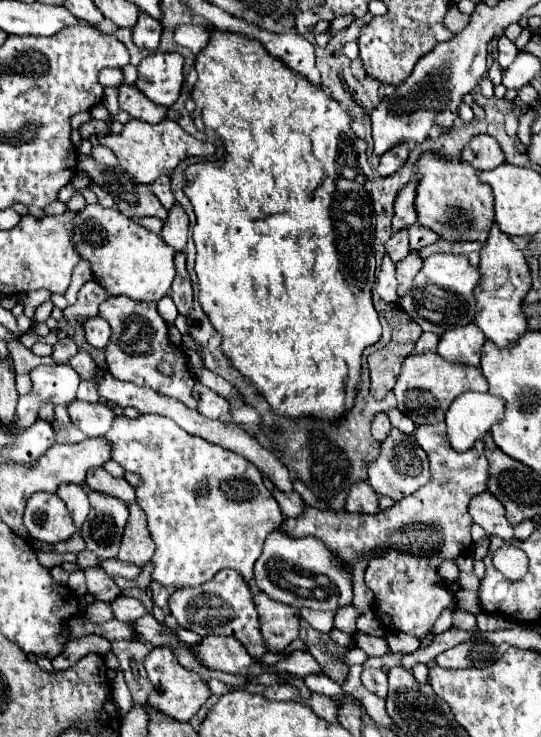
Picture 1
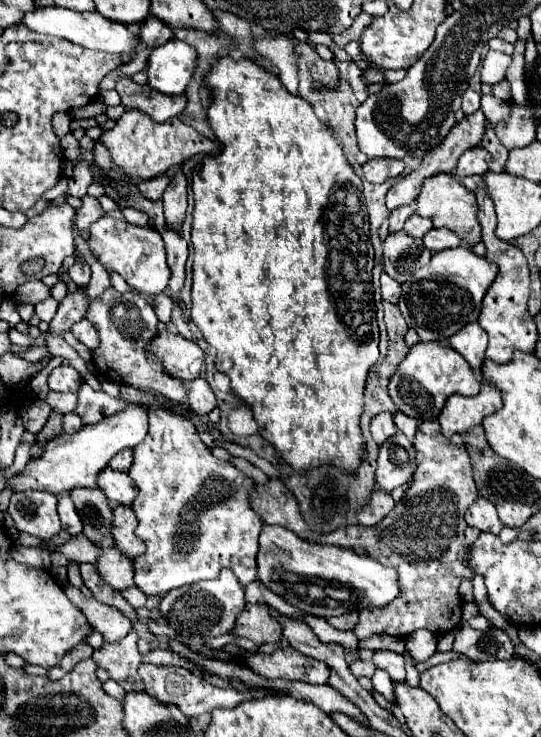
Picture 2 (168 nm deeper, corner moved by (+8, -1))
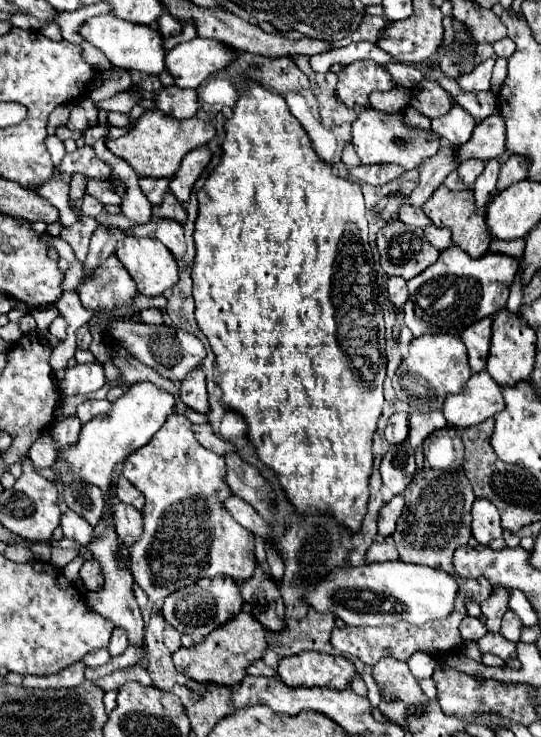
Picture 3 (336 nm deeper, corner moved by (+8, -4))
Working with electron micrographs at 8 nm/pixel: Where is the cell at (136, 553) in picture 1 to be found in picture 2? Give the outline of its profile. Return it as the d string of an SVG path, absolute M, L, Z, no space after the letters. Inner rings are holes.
M115 506L113 508L113 538L115 546L121 548L127 556L135 558L145 552L145 542L135 534L137 518L131 506Z

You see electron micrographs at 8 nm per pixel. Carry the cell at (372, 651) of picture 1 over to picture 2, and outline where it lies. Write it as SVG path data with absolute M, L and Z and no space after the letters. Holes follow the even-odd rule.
M377 650L373 656L373 664L381 670L387 670L393 682L405 682L405 658L401 654Z

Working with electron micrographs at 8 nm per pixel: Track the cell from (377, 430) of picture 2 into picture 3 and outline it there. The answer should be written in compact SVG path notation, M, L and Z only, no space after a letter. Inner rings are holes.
M395 413L387 419L385 439L387 443L403 443L407 439L407 413Z

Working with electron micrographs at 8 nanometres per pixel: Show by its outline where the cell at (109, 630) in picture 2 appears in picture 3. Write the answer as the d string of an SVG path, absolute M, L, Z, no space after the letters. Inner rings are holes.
M115 627L113 633L111 633L111 641L109 641L109 651L111 655L121 655L129 645L129 639L127 639L127 633L121 629L121 627Z

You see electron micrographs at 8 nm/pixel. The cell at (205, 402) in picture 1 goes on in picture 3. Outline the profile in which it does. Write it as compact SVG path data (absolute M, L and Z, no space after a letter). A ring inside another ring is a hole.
M195 369L191 377L179 383L179 397L181 401L197 411L197 413L207 413L209 411L209 401L207 401L207 389L205 389L205 373L203 369Z

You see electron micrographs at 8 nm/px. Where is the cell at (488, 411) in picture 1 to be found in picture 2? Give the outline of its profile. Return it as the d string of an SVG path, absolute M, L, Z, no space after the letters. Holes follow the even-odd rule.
M481 380L481 390L477 396L459 396L453 394L447 398L441 414L439 424L443 436L465 434L471 426L479 426L483 418L495 414L501 408L501 394L495 384Z

